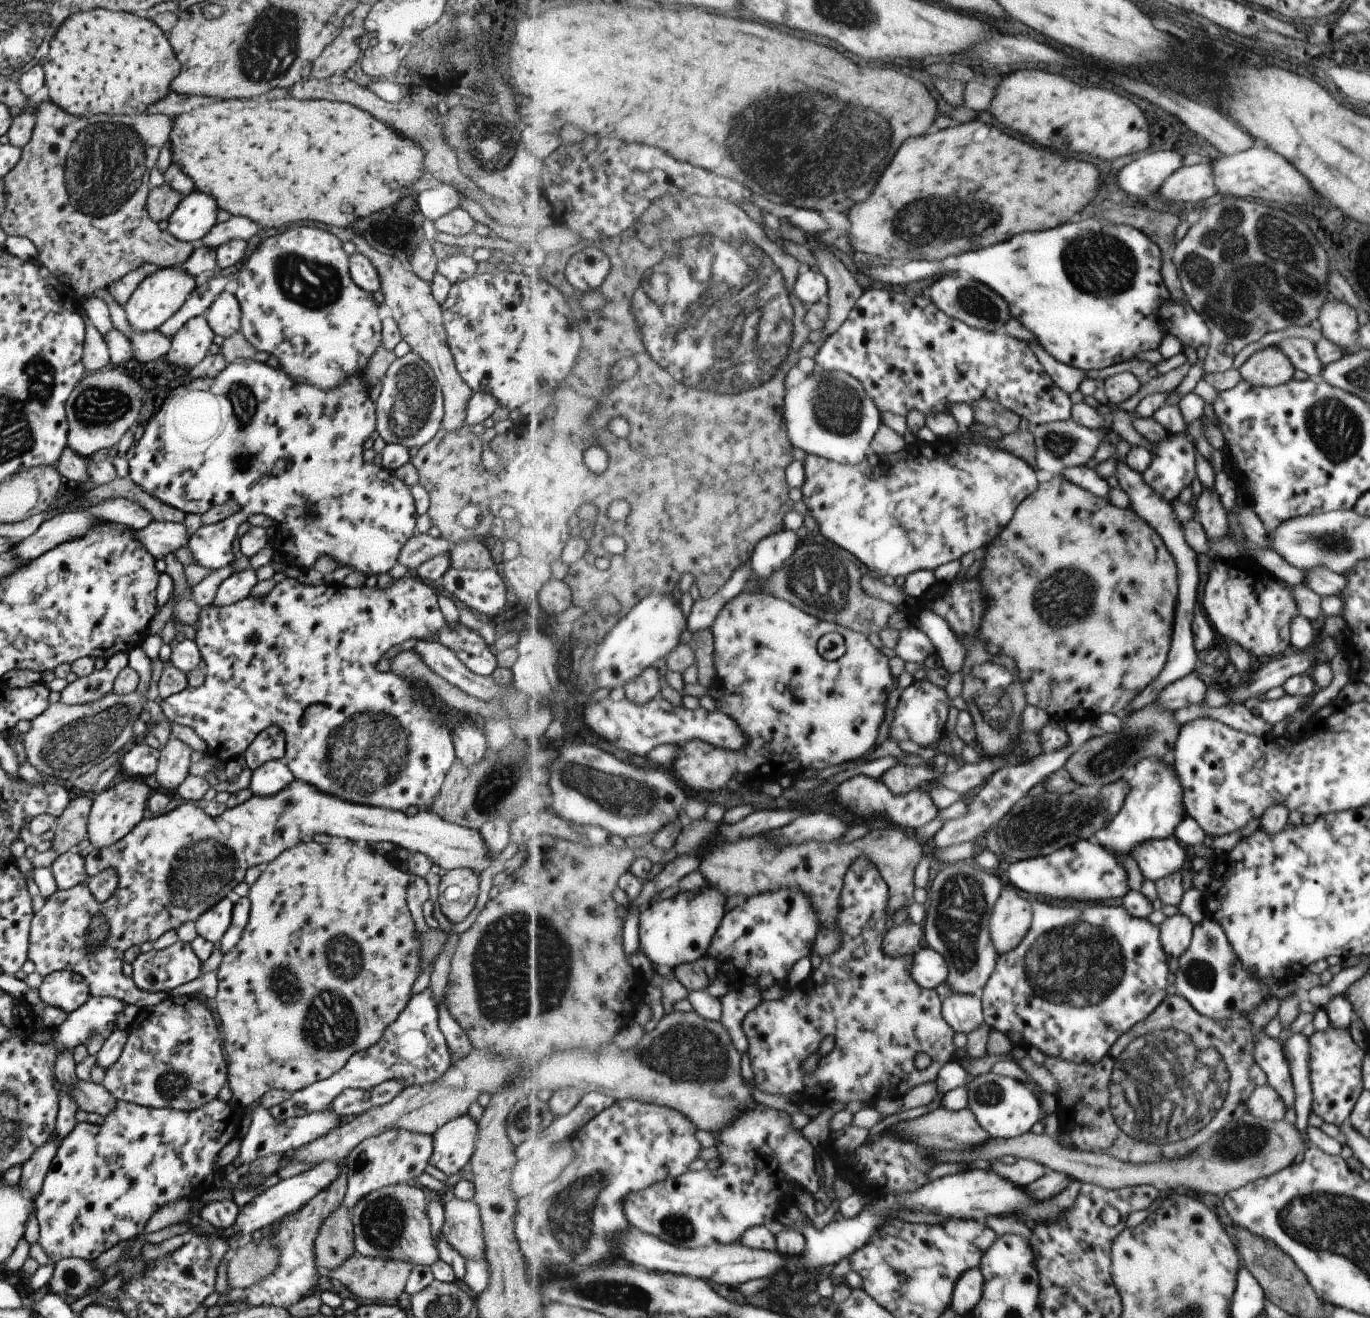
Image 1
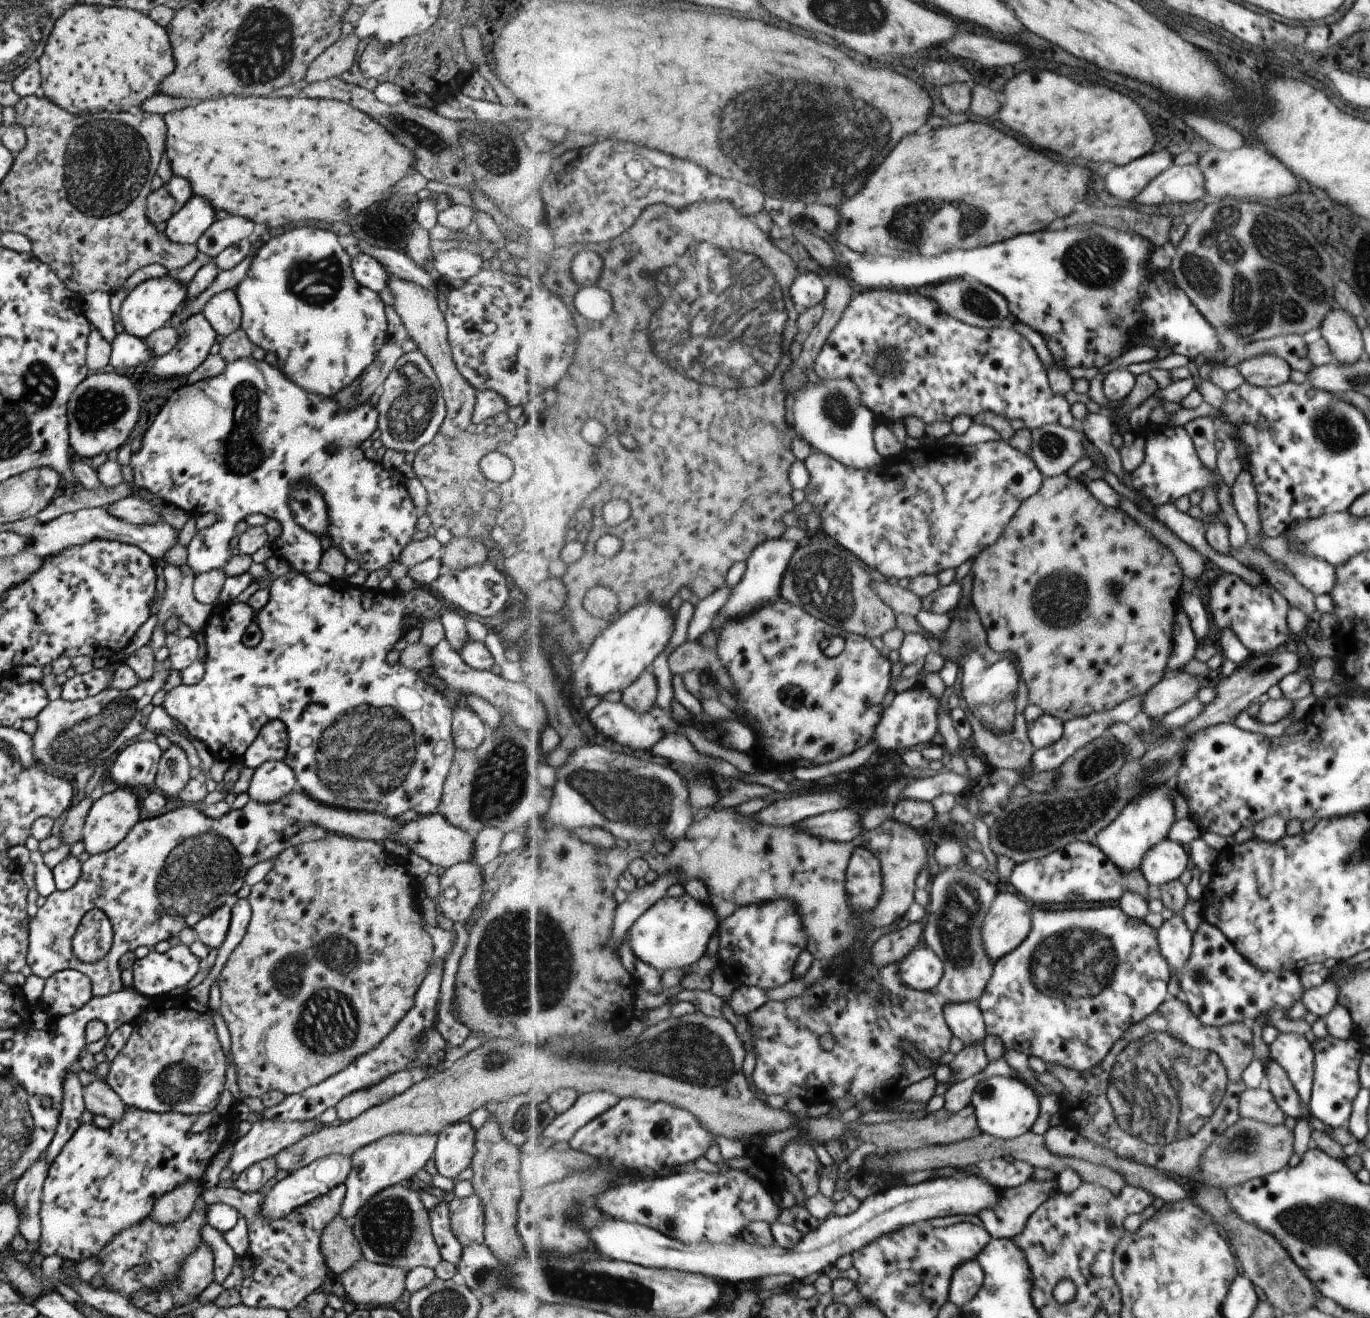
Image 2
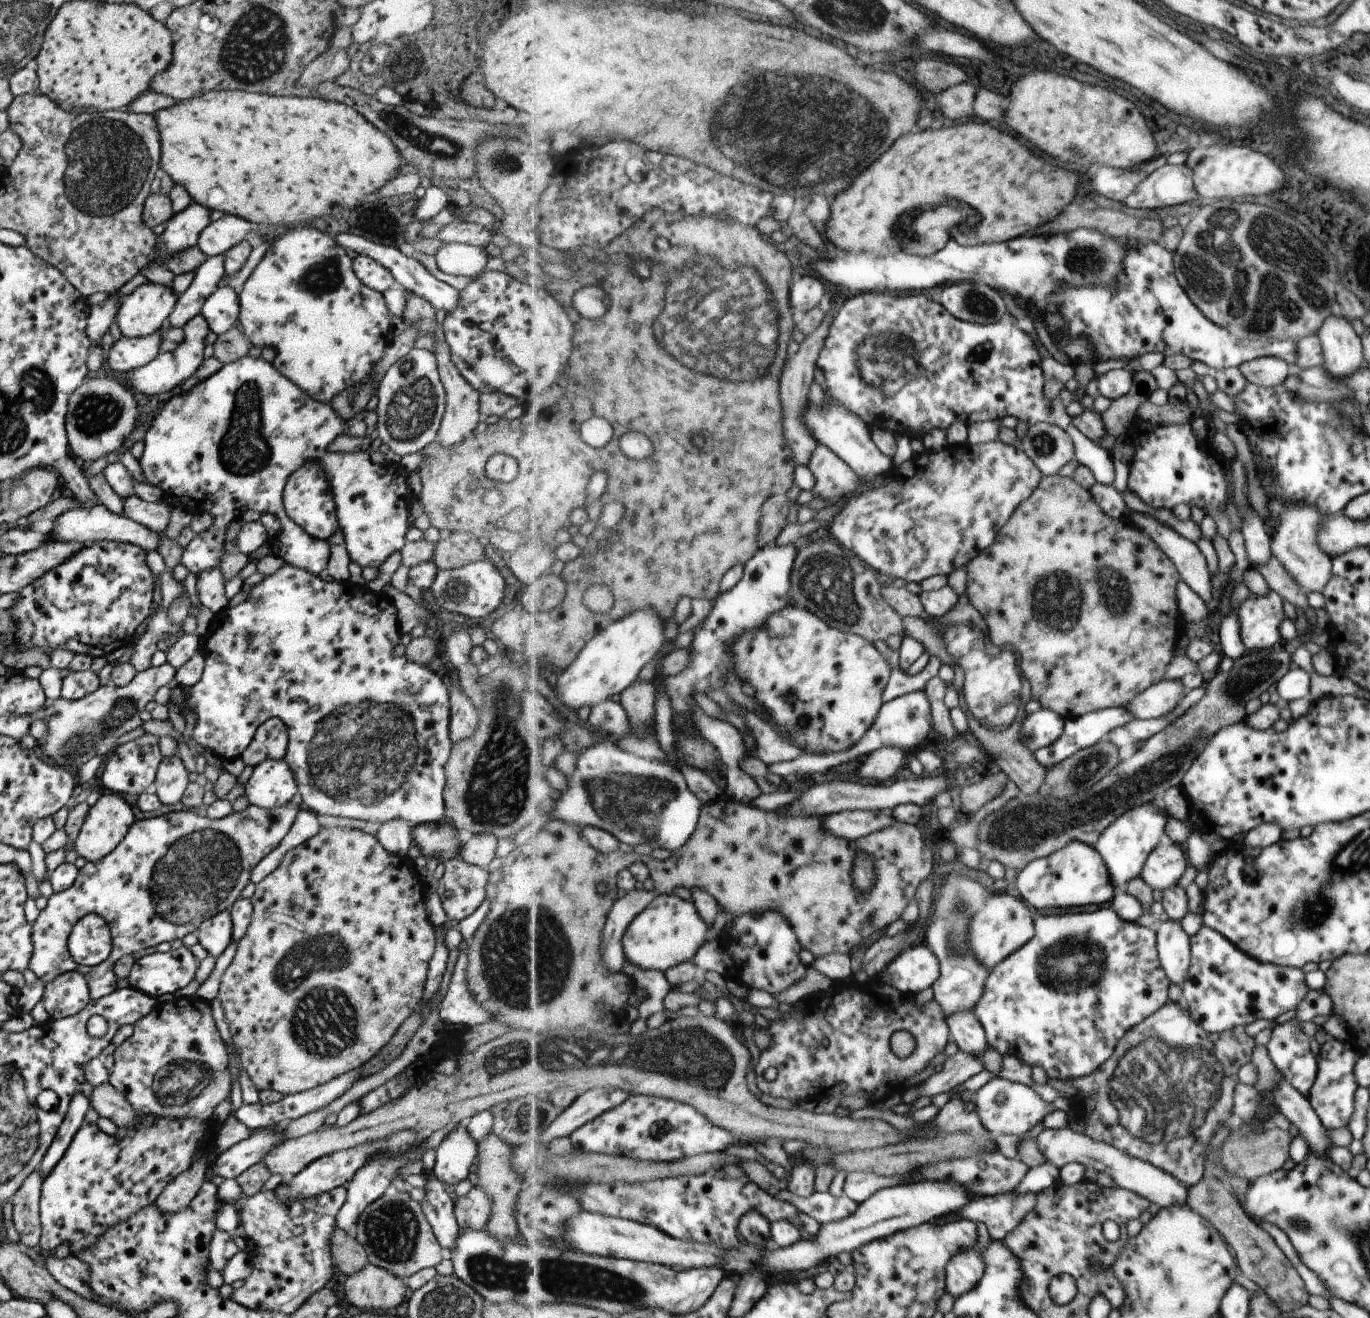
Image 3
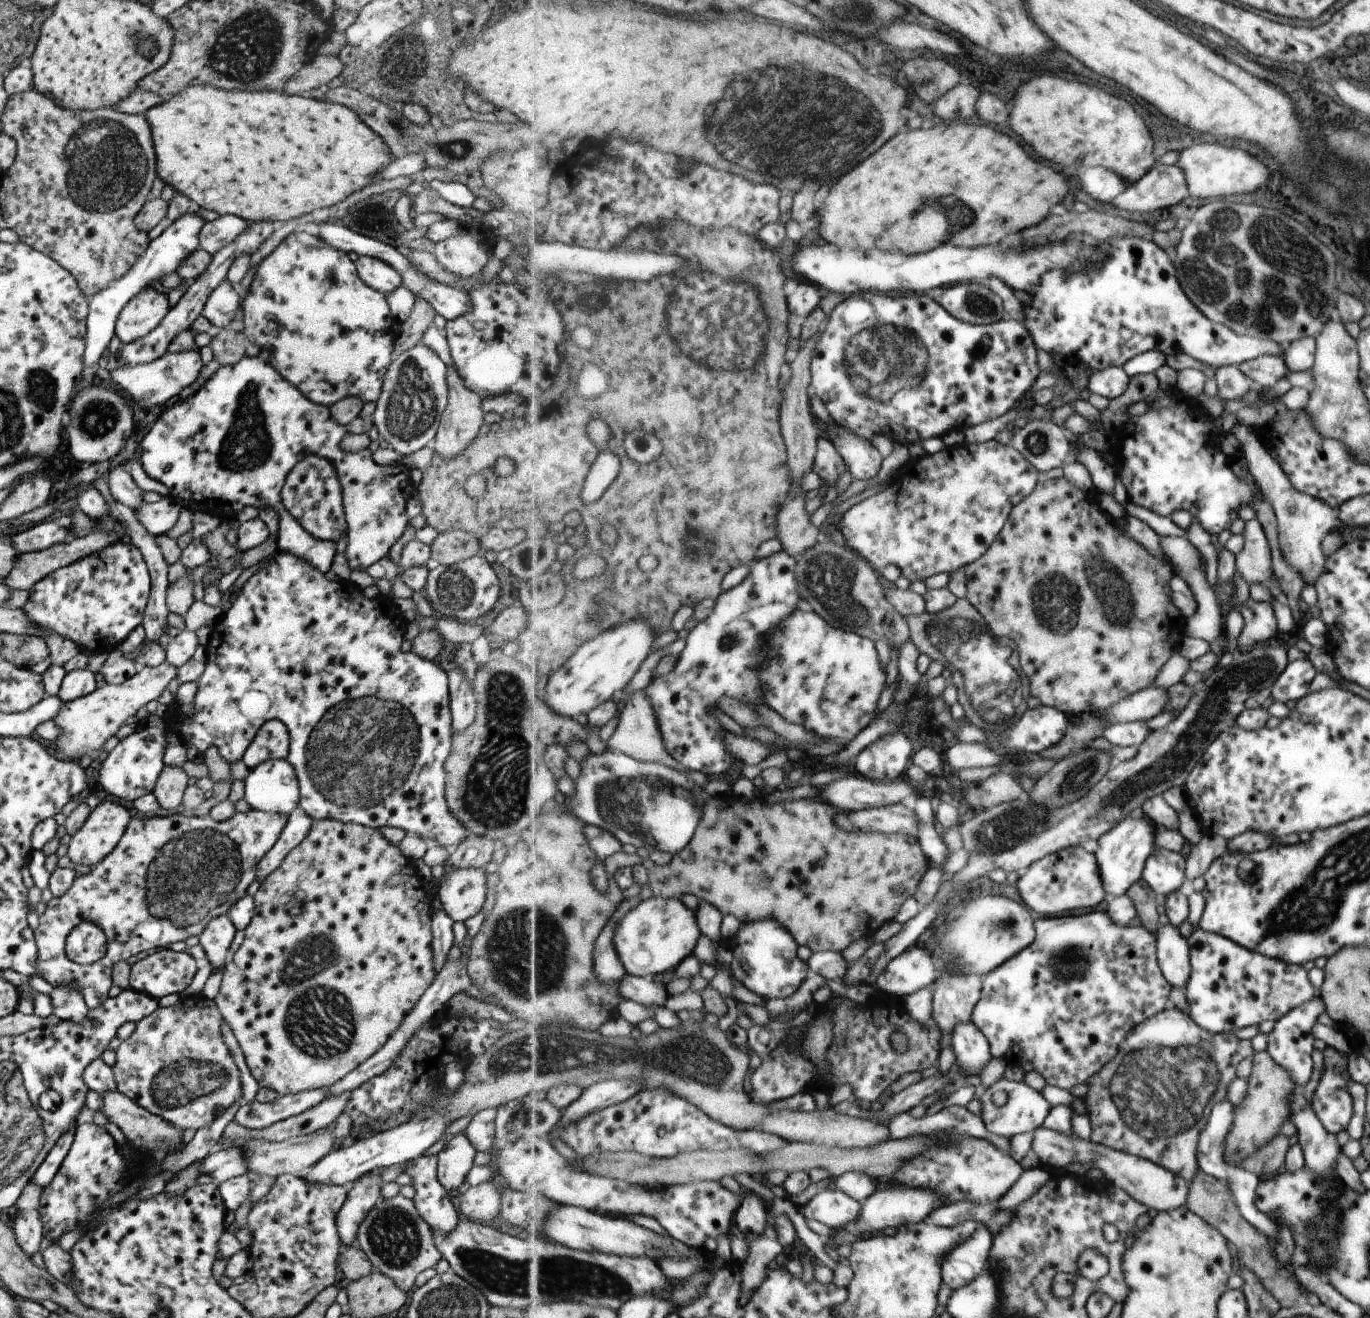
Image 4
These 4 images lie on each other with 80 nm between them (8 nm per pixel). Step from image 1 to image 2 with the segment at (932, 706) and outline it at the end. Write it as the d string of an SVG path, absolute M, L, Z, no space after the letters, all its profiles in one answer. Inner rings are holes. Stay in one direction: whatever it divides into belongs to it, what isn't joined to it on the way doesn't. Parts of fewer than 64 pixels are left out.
M925 683L917 684L916 687L897 694L891 706L884 709L884 715L881 722L877 725L876 735L873 740L878 743L879 750L892 750L896 754L908 750L907 748L913 748L917 744L927 744L939 732L939 714L937 712L939 712L939 698L935 698L932 695L932 692L926 687Z

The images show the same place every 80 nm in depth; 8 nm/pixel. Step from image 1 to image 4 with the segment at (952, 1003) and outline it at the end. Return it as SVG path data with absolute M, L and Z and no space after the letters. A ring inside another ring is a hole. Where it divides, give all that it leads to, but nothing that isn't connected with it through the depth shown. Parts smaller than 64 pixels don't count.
M972 1020L955 1028L952 1032L952 1046L965 1078L980 1073L994 1057L989 1039Z

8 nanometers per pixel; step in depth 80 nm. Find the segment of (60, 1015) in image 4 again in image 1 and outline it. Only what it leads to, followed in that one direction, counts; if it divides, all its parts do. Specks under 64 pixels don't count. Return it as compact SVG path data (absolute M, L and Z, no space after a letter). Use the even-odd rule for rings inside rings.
M65 970L43 977L38 996L43 1004L61 1009L65 1014L82 1006L90 997L87 982L79 974Z

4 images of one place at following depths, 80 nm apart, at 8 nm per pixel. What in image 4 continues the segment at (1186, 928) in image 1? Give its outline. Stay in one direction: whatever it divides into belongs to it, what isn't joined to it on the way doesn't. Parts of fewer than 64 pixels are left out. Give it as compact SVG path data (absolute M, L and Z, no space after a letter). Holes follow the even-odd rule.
M1169 922L1156 932L1158 961L1165 978L1179 988L1186 988L1192 971L1190 944L1178 926Z

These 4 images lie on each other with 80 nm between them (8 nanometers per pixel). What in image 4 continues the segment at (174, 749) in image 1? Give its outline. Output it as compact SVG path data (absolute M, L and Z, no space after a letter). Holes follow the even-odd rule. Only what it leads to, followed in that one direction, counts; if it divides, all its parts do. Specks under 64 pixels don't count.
M164 765L152 790L158 806L165 810L175 810L182 802L187 778L181 767Z

